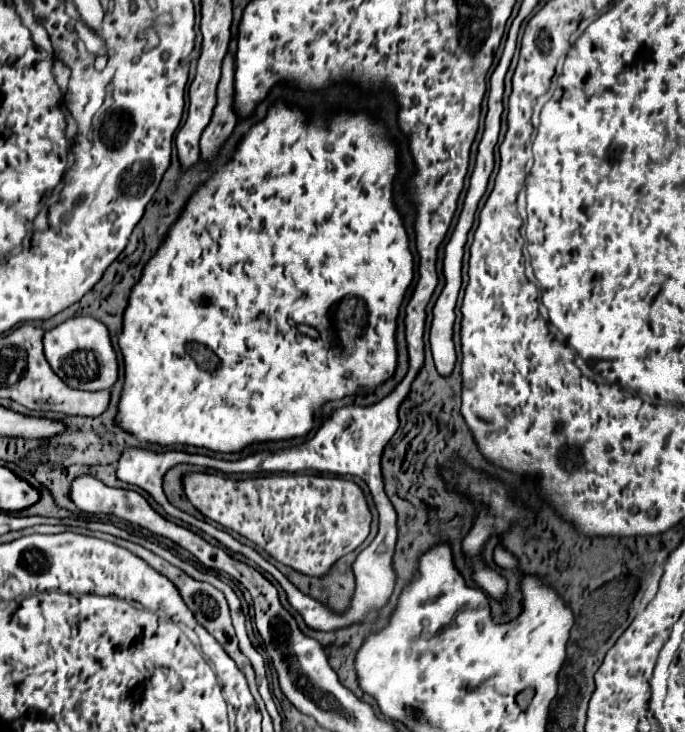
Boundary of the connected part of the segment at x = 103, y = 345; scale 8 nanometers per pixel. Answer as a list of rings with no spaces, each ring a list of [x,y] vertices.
[[[78,316],[62,322],[44,334],[44,354],[52,370],[76,390],[104,390],[118,380],[116,352],[110,344],[108,328],[88,316]]]

